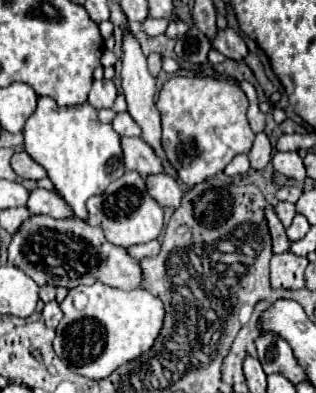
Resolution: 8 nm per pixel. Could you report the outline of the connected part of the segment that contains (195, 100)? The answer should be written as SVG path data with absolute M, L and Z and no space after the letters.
M174 76L164 82L156 106L162 116L162 144L166 156L180 180L188 186L216 176L234 156L248 154L252 148L254 132L246 118L248 100L238 86L214 78Z

